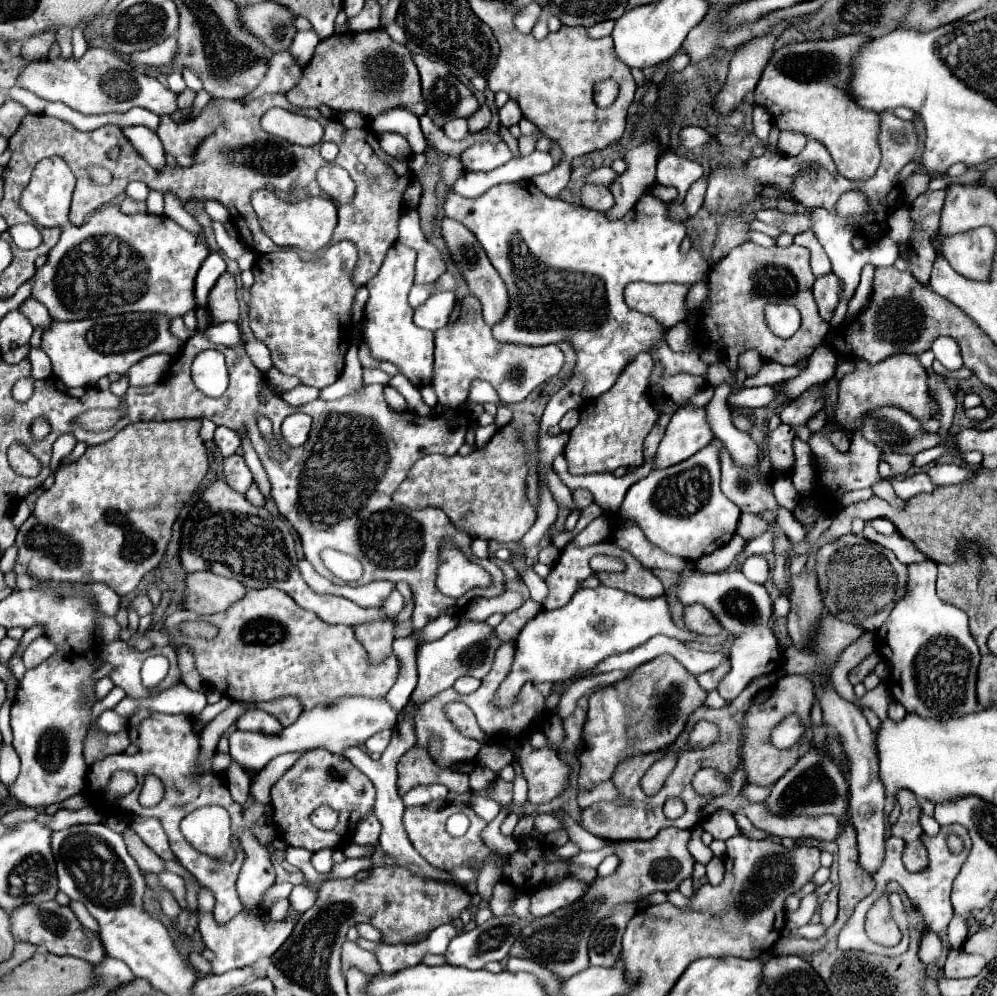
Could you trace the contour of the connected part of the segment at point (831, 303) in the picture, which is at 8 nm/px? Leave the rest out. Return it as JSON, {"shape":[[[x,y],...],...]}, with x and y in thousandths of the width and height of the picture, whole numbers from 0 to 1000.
{"shape":[[[835,273],[818,279],[818,283],[816,283],[816,299],[818,299],[818,305],[820,305],[822,317],[828,323],[832,323],[832,319],[835,319],[835,313],[841,305],[843,293],[845,293],[845,283]]]}

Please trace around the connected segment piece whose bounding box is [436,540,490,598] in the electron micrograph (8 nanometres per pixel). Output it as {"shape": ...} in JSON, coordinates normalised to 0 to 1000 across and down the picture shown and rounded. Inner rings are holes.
{"shape":[[[451,542],[443,546],[443,562],[437,580],[437,588],[443,596],[451,600],[461,600],[469,592],[489,586],[491,576],[487,576],[483,568],[467,562],[467,558],[455,546],[451,546]]]}

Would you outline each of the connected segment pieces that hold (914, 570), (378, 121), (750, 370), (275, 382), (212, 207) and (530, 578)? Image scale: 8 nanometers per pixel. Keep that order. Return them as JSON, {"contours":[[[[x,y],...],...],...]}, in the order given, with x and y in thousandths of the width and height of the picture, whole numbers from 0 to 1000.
{"contours":[[[[929,562],[925,566],[913,566],[911,568],[911,596],[901,602],[901,606],[895,610],[891,624],[887,627],[891,637],[889,637],[889,647],[895,653],[895,681],[899,687],[895,689],[895,699],[899,705],[903,705],[911,715],[921,717],[925,721],[953,721],[955,715],[957,719],[969,719],[973,715],[979,715],[981,703],[979,703],[979,677],[981,677],[981,667],[983,667],[983,655],[981,649],[971,633],[971,618],[965,616],[955,606],[947,606],[937,592],[937,582],[939,582],[939,566],[935,562]]],[[[391,108],[387,112],[381,112],[379,118],[375,118],[375,131],[403,135],[409,141],[415,155],[425,153],[427,149],[419,116],[415,116],[409,108]]],[[[750,351],[746,353],[740,361],[742,370],[745,370],[749,379],[756,378],[764,368],[765,361],[758,351]]],[[[271,369],[267,376],[267,394],[263,394],[263,398],[259,398],[259,400],[263,404],[267,404],[271,400],[271,396],[279,396],[279,392],[293,392],[299,386],[301,386],[301,382],[297,378],[287,378],[279,369]]],[[[207,201],[205,203],[207,213],[210,215],[213,222],[229,223],[231,221],[231,215],[229,215],[229,209],[219,205],[217,201]]],[[[522,560],[520,564],[514,564],[514,566],[516,566],[516,570],[520,572],[520,576],[522,576],[522,580],[526,582],[526,586],[530,588],[530,592],[532,592],[532,600],[534,600],[536,604],[544,606],[544,604],[546,604],[546,600],[550,598],[548,582],[546,582],[546,580],[542,580],[540,576],[536,576],[536,574],[534,574],[534,570],[530,570],[530,568],[528,568],[526,560]]]]}

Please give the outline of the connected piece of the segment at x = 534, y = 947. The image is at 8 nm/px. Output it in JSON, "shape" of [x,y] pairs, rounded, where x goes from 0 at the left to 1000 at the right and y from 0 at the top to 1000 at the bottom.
{"shape":[[[664,831],[660,839],[656,839],[654,843],[622,845],[618,849],[618,859],[622,861],[622,869],[616,876],[616,880],[604,882],[598,888],[594,888],[590,896],[574,910],[564,912],[546,922],[538,922],[534,928],[528,928],[516,952],[512,954],[512,960],[534,962],[546,968],[548,972],[552,972],[554,976],[558,976],[566,984],[588,974],[592,970],[588,944],[594,938],[596,928],[600,928],[600,924],[610,920],[618,908],[642,906],[644,904],[642,900],[650,900],[654,896],[678,894],[686,882],[694,880],[698,863],[690,855],[690,843],[692,843],[692,833]]]}

